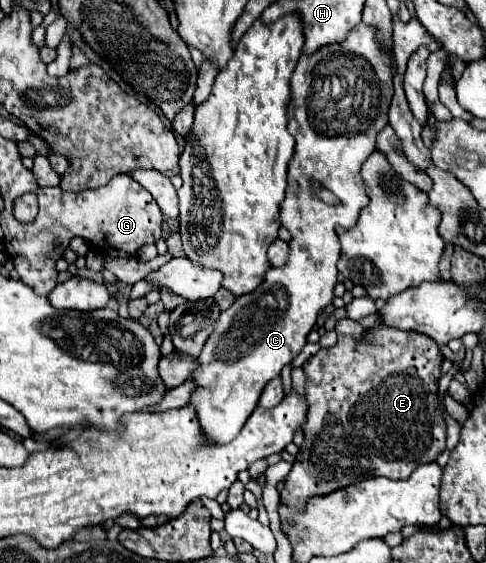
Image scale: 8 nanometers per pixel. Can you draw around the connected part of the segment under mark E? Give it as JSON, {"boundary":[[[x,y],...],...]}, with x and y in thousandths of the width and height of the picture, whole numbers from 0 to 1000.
{"boundary":[[[757,586],[757,607],[695,597],[691,615],[658,618],[621,654],[630,664],[634,742],[626,785],[576,877],[584,895],[626,906],[634,881],[675,877],[765,845],[835,853],[856,828],[893,821],[914,803],[918,750],[901,718],[909,629],[897,607],[881,607],[864,593],[831,593],[827,586]]]}

